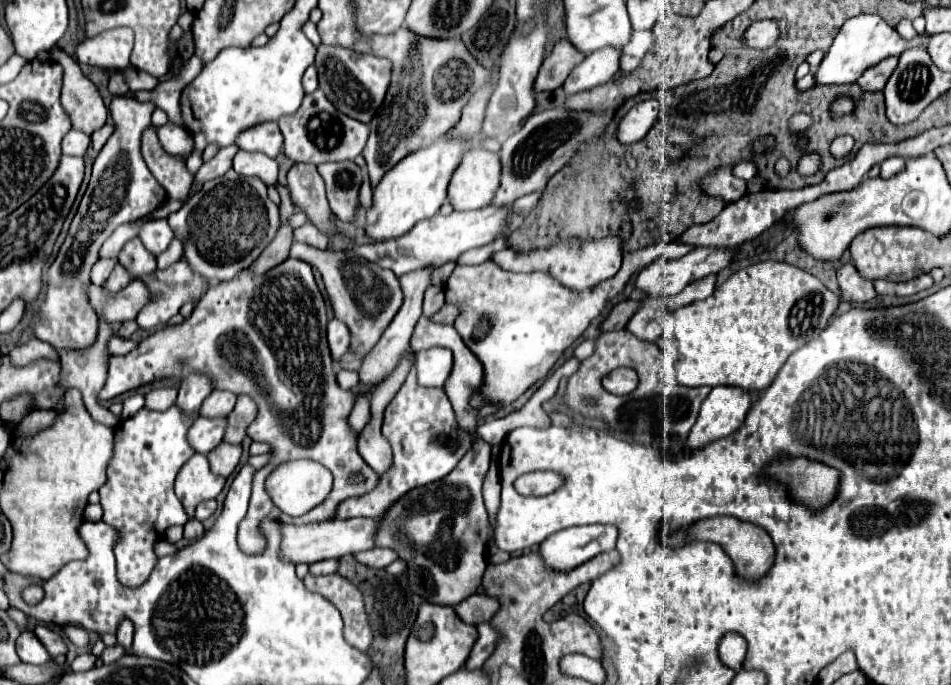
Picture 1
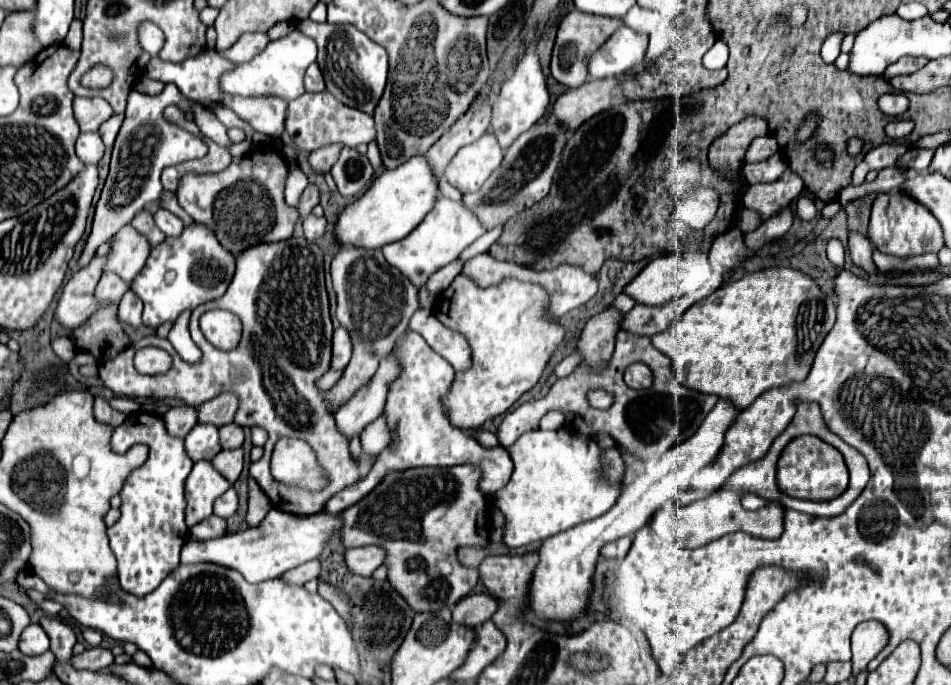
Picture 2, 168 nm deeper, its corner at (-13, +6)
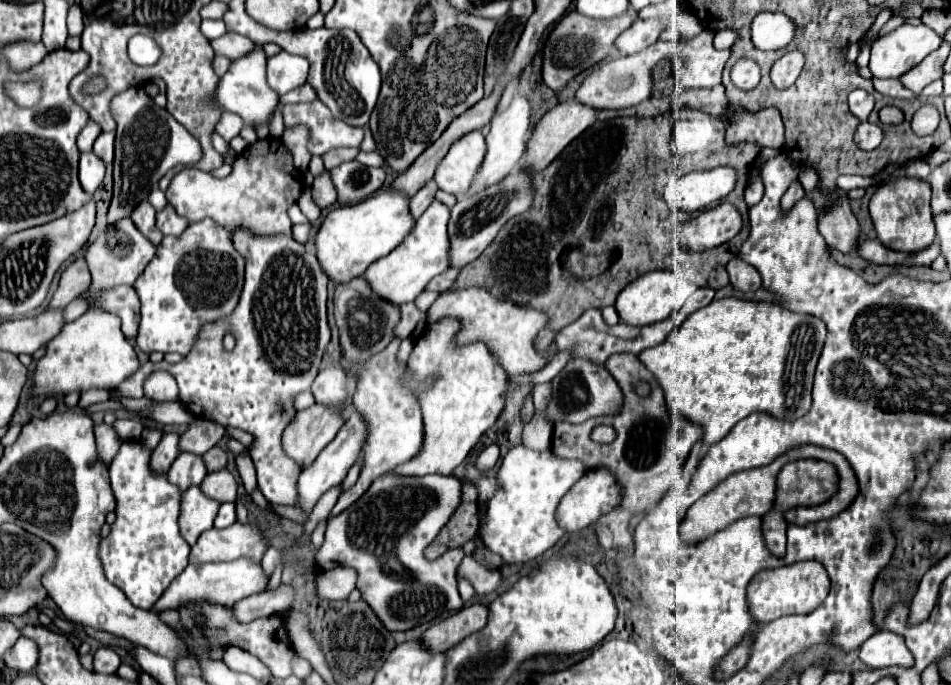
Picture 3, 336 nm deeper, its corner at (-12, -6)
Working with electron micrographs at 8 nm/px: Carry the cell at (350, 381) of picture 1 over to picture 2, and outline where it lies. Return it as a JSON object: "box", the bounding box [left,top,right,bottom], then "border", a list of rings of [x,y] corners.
{"box":[315,370,339,390],"border":[[[329,370],[329,372],[325,372],[325,374],[315,382],[315,386],[317,386],[319,390],[329,390],[329,388],[337,382],[337,378],[339,378],[339,372]]]}

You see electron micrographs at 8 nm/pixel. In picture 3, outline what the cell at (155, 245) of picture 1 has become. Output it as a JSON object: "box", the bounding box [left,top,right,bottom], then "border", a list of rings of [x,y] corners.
{"box":[156,206,188,236],"border":[[[166,206],[162,212],[156,214],[156,226],[164,236],[166,234],[178,236],[178,234],[182,234],[182,230],[186,230],[188,222],[186,222],[186,218],[180,218],[172,206]]]}

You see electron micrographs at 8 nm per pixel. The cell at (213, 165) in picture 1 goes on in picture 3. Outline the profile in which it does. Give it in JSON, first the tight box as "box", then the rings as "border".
{"box":[50,258,90,308],"border":[[[76,258],[64,272],[60,278],[60,286],[54,292],[50,306],[62,308],[66,304],[70,304],[74,298],[78,298],[82,292],[86,292],[90,286],[90,270],[86,266],[84,258]]]}

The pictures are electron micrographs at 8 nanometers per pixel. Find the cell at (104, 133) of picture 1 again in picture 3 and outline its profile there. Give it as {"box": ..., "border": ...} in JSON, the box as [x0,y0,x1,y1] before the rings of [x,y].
{"box":[94,132,114,164],"border":[[[102,132],[94,142],[94,154],[98,154],[98,158],[102,158],[106,164],[110,164],[114,158],[114,138],[114,132]]]}

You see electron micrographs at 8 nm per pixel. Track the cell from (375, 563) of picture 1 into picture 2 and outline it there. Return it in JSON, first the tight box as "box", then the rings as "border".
{"box":[345,546,385,576],"border":[[[363,546],[363,548],[349,548],[345,552],[345,564],[351,574],[369,576],[375,568],[383,564],[385,550],[377,546]]]}

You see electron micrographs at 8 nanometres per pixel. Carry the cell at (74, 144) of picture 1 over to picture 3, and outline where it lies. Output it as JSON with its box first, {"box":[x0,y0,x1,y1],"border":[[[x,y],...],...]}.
{"box":[80,152,104,194],"border":[[[82,152],[80,154],[80,182],[82,182],[82,188],[88,194],[94,194],[96,188],[102,184],[102,180],[104,180],[104,162],[92,152]]]}

